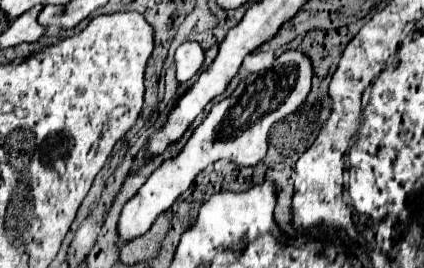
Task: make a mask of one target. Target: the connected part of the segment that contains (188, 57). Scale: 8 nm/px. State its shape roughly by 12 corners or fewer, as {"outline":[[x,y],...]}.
{"outline":[[187,41],[175,51],[177,81],[191,79],[203,63],[203,49]]}

